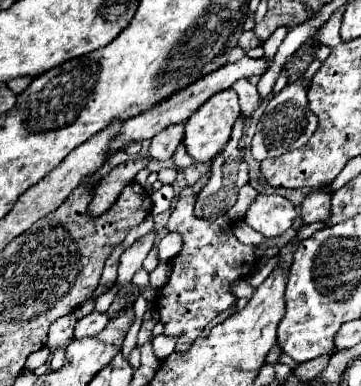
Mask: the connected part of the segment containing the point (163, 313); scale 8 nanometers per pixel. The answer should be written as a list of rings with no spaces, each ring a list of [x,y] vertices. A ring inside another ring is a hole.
[[[186,187],[170,215],[168,229],[184,237],[184,249],[170,261],[172,275],[154,301],[154,307],[160,313],[160,321],[166,325],[164,335],[178,337],[176,353],[186,353],[202,329],[236,303],[236,297],[230,293],[230,285],[242,277],[248,277],[256,267],[254,247],[244,245],[234,237],[230,219],[226,215],[216,221],[198,219],[192,213],[194,201],[196,197],[192,187]]]

